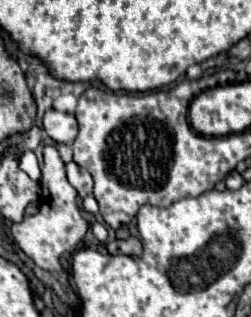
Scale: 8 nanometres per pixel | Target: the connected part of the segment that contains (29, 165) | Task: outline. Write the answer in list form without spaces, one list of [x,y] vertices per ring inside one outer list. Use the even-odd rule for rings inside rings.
[[[30,150],[24,152],[24,156],[22,156],[22,160],[20,160],[20,168],[22,168],[32,180],[40,180],[40,176],[42,176],[40,164],[38,164],[34,152],[30,152]]]

